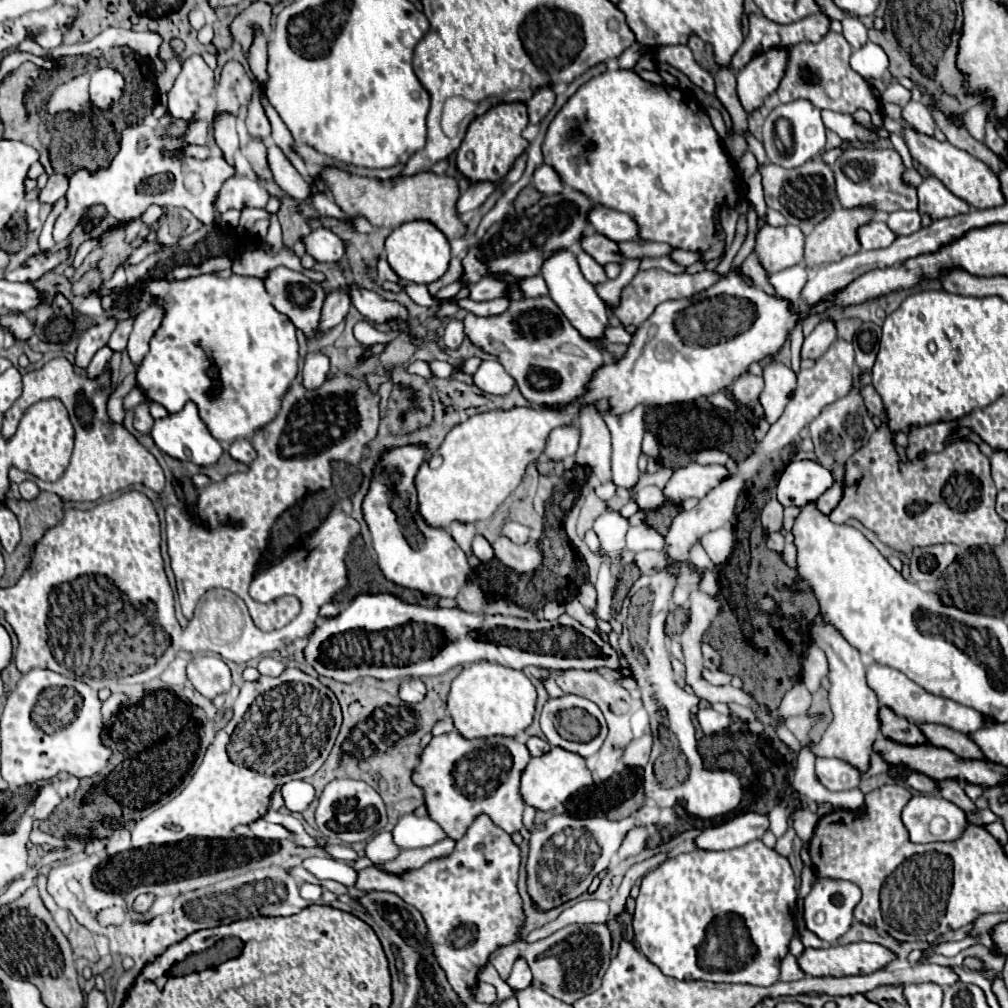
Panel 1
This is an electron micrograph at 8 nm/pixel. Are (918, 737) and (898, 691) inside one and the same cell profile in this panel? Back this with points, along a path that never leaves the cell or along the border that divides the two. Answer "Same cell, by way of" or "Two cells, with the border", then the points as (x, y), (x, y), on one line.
Two cells, with the border (881, 706), (889, 707), (896, 715), (909, 719), (914, 725), (919, 725), (920, 727)

